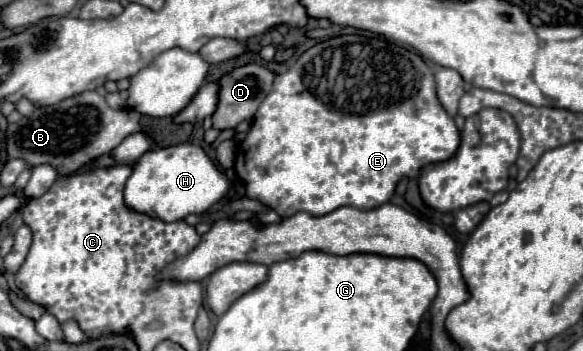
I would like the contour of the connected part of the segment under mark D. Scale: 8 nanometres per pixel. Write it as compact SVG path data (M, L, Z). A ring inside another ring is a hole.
M245 64L245 66L235 68L233 72L221 76L219 78L219 102L217 102L217 110L211 118L213 128L217 128L217 130L235 128L239 122L253 118L255 110L259 108L263 98L269 94L273 78L275 78L275 74L261 64Z

